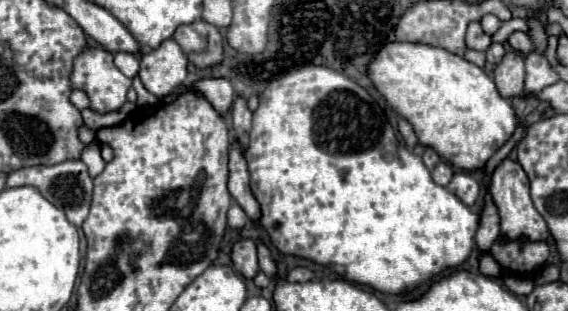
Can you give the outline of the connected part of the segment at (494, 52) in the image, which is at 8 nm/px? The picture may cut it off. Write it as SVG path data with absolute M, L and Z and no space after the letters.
M494 42L494 44L488 48L488 52L486 52L486 60L488 60L488 64L498 64L498 62L502 60L504 52L506 52L504 46L498 44L498 42Z

